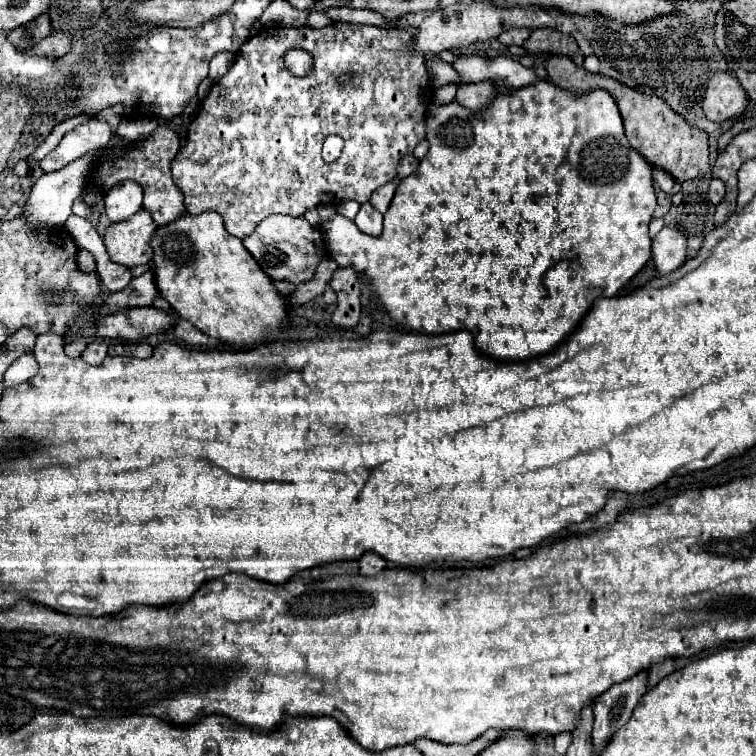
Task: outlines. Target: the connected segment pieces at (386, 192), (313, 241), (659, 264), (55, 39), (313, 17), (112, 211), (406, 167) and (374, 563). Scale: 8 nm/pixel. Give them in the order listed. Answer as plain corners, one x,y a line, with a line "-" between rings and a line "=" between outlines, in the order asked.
389,182
389,184
385,184
385,186
381,186
381,188
377,188
373,194
371,194
371,206
375,206
381,214
385,214
387,212
387,208
389,208
389,202
391,202
391,198
393,198
393,194
395,194
395,182
=
283,214
269,216
255,228
253,234
243,238
243,246
251,252
251,256
257,260
261,270
271,280
285,280
295,286
313,280
319,262
327,258
327,248
321,228
311,226
303,216
297,218
=
665,226
653,238
653,260
657,272
665,276
677,270
685,262
685,248
687,248
687,238
681,232
=
67,32
51,34
51,58
61,58
71,50
71,38
=
317,11
311,12
307,19
307,25
313,28
323,28
331,23
325,14
=
123,180
107,190
105,214
111,222
123,222
133,216
143,204
143,188
135,180
=
405,156
401,162
399,162
399,168
397,168
397,176
399,178
407,178
409,174
413,174
413,170
417,168
419,160
415,160
415,156
=
365,552
361,558
359,558
359,574
363,576
375,576
377,572
381,572
385,568
385,560
375,554
375,552

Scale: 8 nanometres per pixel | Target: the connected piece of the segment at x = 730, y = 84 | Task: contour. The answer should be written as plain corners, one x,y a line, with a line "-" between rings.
717,72
703,96
703,114
713,122
725,122
737,118
749,106
749,96
741,88
739,80
729,72

